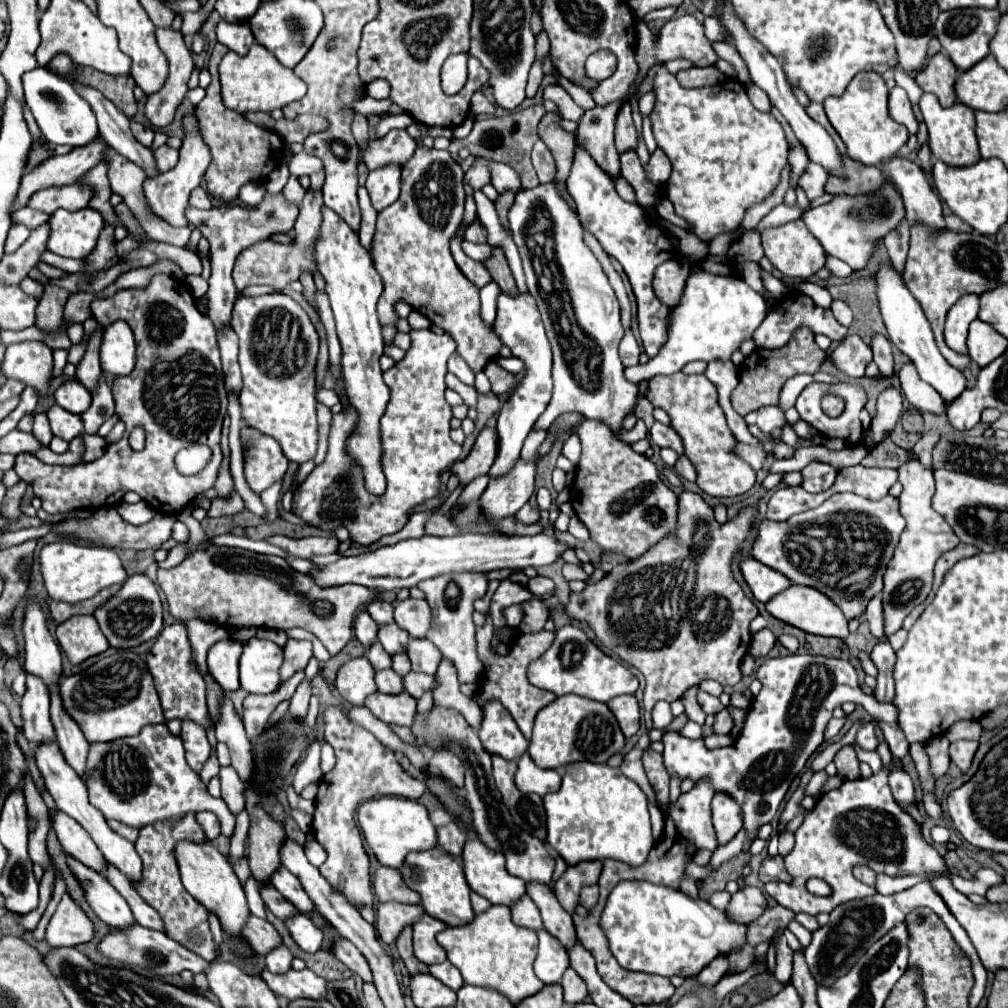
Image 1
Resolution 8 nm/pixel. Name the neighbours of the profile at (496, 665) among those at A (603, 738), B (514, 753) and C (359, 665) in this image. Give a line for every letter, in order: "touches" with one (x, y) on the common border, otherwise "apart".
A: touches (536, 715)
B: touches (510, 716)
C: apart

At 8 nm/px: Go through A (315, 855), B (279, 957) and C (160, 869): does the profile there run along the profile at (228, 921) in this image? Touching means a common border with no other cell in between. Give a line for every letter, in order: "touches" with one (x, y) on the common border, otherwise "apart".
A: apart
B: apart
C: touches (179, 872)

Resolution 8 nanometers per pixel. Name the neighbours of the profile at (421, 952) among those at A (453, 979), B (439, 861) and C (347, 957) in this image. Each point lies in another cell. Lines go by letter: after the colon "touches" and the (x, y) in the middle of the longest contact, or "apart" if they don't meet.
A: touches (437, 963)
B: touches (436, 918)
C: apart

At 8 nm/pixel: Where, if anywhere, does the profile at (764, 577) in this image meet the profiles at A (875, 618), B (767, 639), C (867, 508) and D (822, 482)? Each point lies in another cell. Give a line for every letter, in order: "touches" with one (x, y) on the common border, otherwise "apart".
A: apart
B: apart
C: touches (771, 568)
D: apart

